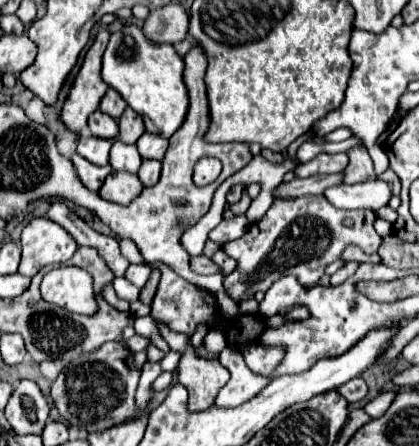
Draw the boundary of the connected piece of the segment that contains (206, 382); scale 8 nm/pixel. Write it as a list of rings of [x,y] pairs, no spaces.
[[[161,324],[159,330],[169,348],[181,352],[181,360],[177,364],[177,380],[189,390],[189,410],[207,410],[209,406],[213,406],[217,392],[227,384],[229,370],[217,358],[197,358],[185,334],[173,334]]]

